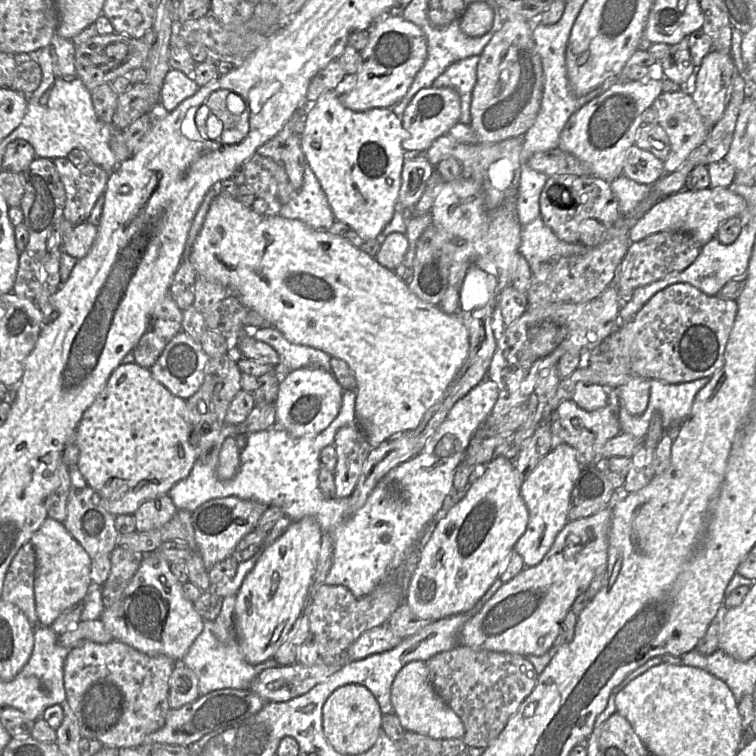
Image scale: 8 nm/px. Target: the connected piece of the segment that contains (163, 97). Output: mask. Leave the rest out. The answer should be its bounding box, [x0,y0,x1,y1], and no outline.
[159,69,199,113]

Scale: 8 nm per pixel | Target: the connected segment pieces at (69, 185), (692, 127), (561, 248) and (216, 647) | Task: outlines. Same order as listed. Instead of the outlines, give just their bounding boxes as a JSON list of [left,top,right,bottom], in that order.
[[52,158,109,225],[652,91,710,174],[519,217,587,274],[179,621,280,695]]

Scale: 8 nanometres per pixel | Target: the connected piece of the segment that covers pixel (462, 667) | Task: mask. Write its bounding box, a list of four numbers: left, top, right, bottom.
[426,645,538,748]

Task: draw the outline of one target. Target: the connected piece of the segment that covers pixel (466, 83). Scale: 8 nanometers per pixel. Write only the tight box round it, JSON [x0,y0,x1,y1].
[433,55,480,123]

